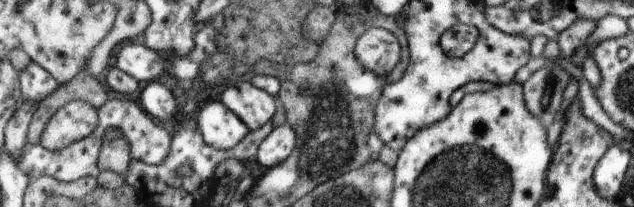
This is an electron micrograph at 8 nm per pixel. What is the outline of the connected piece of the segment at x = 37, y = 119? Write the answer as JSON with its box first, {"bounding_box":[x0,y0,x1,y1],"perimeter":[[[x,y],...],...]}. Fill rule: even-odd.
{"bounding_box":[28,69,109,145],"perimeter":[[[83,69],[77,78],[63,82],[53,95],[39,103],[37,113],[34,113],[29,126],[28,142],[31,145],[41,143],[42,133],[57,111],[71,107],[76,102],[89,102],[99,110],[107,101],[109,91],[105,89],[105,85],[90,75],[87,69]]]}

